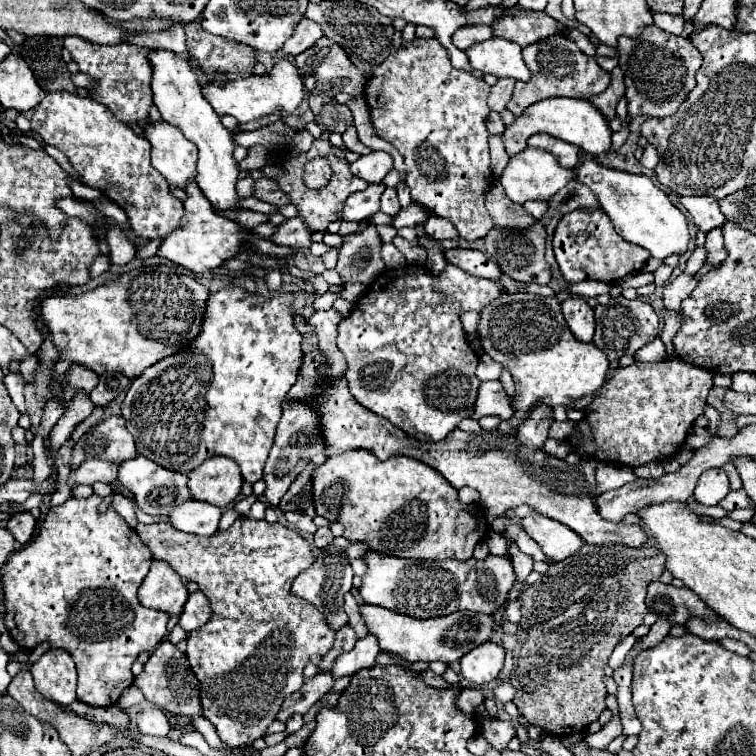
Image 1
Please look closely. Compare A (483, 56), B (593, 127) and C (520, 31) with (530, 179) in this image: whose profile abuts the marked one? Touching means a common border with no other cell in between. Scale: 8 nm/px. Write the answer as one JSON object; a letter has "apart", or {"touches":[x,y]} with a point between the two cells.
{"A":"apart","B":{"touches":[519,153]},"C":"apart"}

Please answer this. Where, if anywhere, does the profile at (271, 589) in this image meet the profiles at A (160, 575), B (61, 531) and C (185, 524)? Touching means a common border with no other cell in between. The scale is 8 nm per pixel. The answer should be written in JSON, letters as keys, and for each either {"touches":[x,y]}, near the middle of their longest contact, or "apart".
{"A":{"touches":[170,565]},"B":{"touches":[143,542]},"C":{"touches":[190,532]}}

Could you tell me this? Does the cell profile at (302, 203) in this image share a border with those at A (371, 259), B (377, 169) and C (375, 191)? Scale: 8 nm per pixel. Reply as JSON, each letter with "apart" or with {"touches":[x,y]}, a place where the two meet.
{"A":"apart","B":{"touches":[357,176]},"C":{"touches":[347,198]}}

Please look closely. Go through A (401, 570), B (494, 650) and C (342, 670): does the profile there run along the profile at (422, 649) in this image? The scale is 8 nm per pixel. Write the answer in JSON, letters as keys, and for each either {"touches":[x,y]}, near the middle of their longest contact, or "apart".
{"A":{"touches":[426,618]},"B":{"touches":[473,648]},"C":{"touches":[377,639]}}

